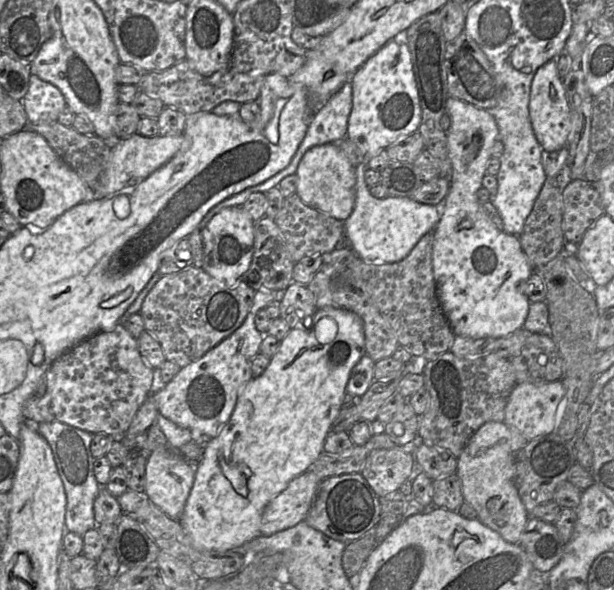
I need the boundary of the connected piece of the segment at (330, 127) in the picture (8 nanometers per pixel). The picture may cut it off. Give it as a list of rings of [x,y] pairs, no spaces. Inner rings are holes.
[[[346,82],[334,95],[332,95],[327,100],[327,102],[319,110],[317,110],[315,113],[312,113],[312,118],[310,119],[306,135],[303,141],[301,142],[297,152],[295,153],[294,157],[292,158],[290,164],[285,169],[283,169],[273,177],[269,178],[268,180],[264,181],[263,183],[249,187],[241,191],[240,193],[222,201],[218,205],[214,206],[201,221],[200,228],[206,226],[208,222],[222,209],[227,207],[242,207],[242,205],[245,203],[245,201],[251,194],[257,192],[267,193],[270,189],[278,187],[281,180],[283,180],[285,177],[296,174],[298,165],[302,157],[304,156],[306,151],[308,151],[310,148],[327,143],[338,143],[340,140],[346,137],[347,123],[351,109],[352,109],[352,86],[351,82]]]

